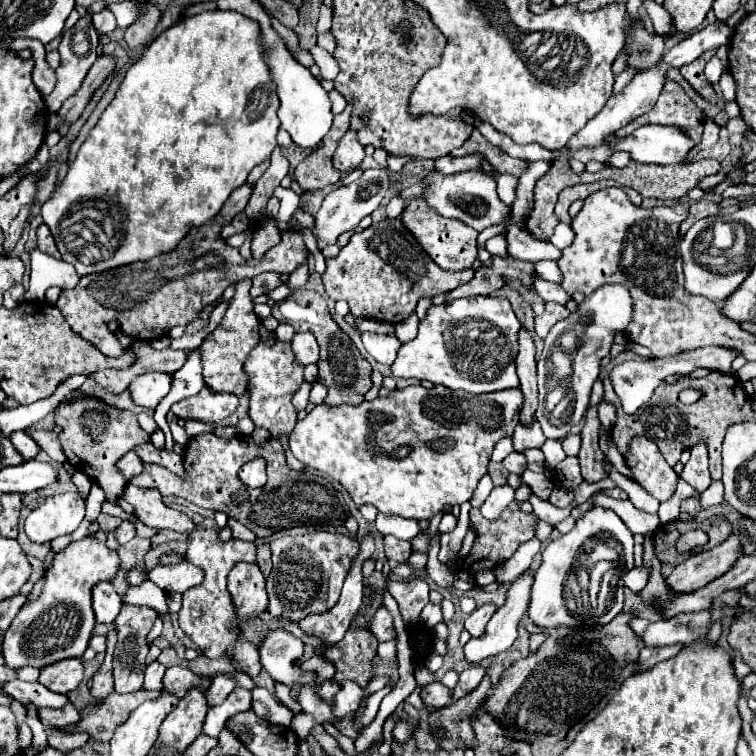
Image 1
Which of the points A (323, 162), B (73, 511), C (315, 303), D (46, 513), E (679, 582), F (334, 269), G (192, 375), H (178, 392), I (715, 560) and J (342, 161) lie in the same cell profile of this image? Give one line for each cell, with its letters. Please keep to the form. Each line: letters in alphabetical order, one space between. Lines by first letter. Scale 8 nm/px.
A
B D
C
E I
F
G H
J

